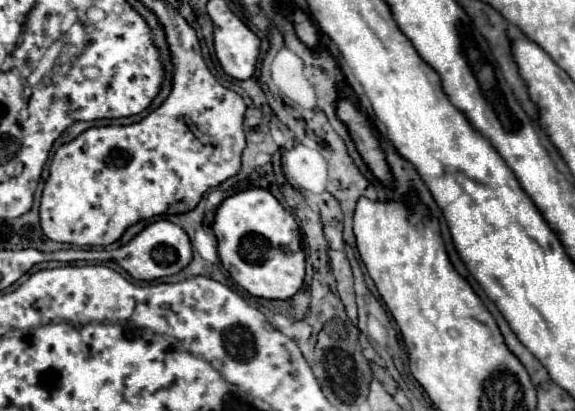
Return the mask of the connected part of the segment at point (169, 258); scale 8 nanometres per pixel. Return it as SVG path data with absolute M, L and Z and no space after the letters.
M160 219L160 221L146 225L132 241L118 247L116 251L110 251L110 249L102 249L102 251L98 251L98 249L92 249L92 251L68 249L68 251L56 251L54 261L64 261L64 263L72 263L72 261L116 261L134 279L154 281L158 277L174 275L180 269L184 269L192 261L192 247L190 247L188 235L178 225L174 225L166 219Z

